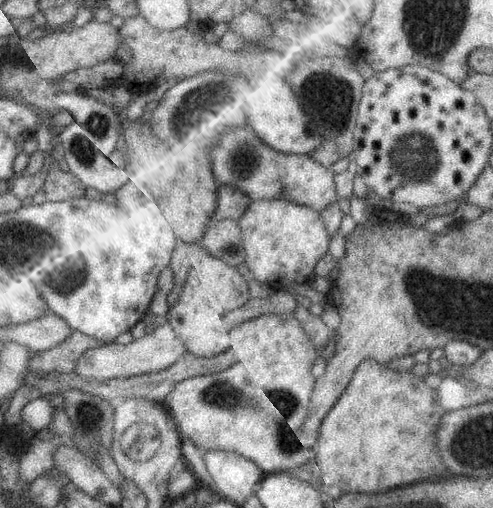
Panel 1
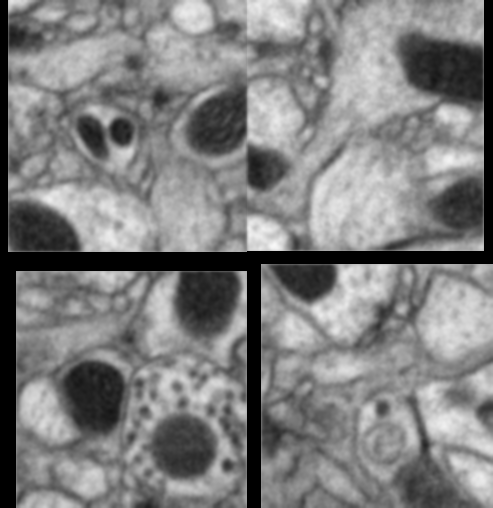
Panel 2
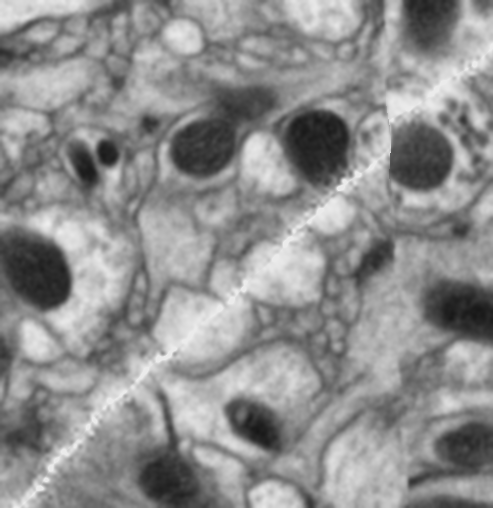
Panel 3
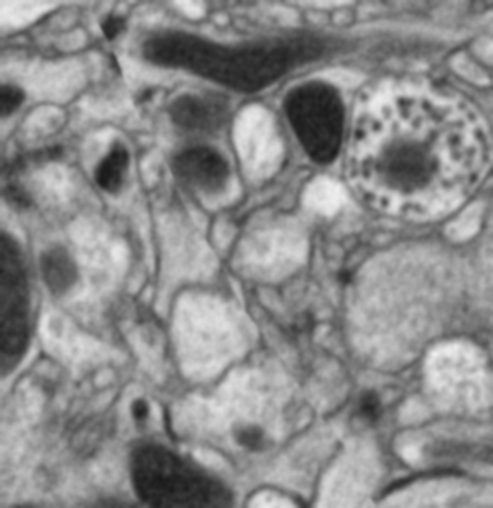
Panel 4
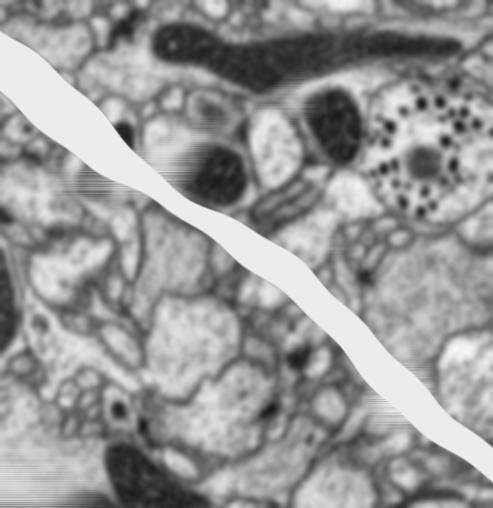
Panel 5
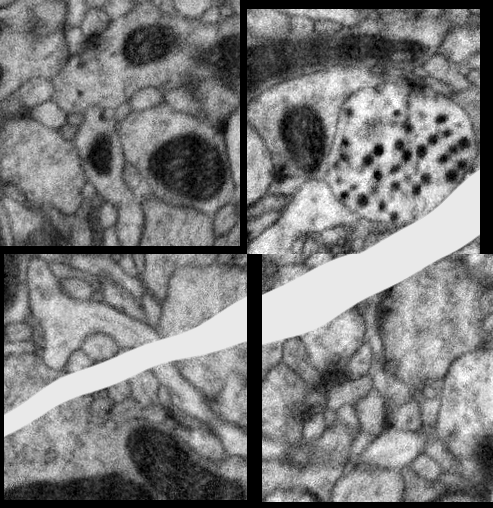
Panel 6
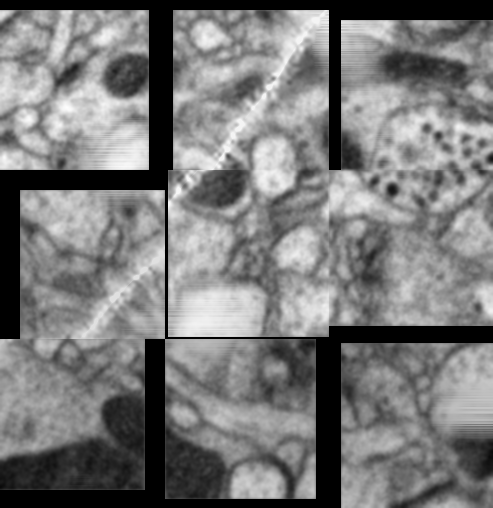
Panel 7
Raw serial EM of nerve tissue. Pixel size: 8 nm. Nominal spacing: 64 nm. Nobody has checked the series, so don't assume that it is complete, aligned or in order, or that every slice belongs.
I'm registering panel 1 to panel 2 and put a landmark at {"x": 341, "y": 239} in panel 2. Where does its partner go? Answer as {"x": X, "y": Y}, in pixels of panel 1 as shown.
{"x": 350, "y": 477}

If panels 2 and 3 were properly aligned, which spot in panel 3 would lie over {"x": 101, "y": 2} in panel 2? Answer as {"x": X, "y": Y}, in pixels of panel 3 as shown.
{"x": 89, "y": 23}

